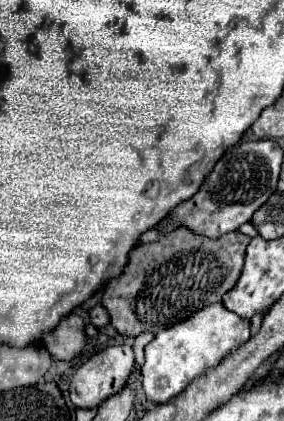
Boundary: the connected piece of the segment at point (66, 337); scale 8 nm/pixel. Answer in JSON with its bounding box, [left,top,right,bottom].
[42,314,86,360]

